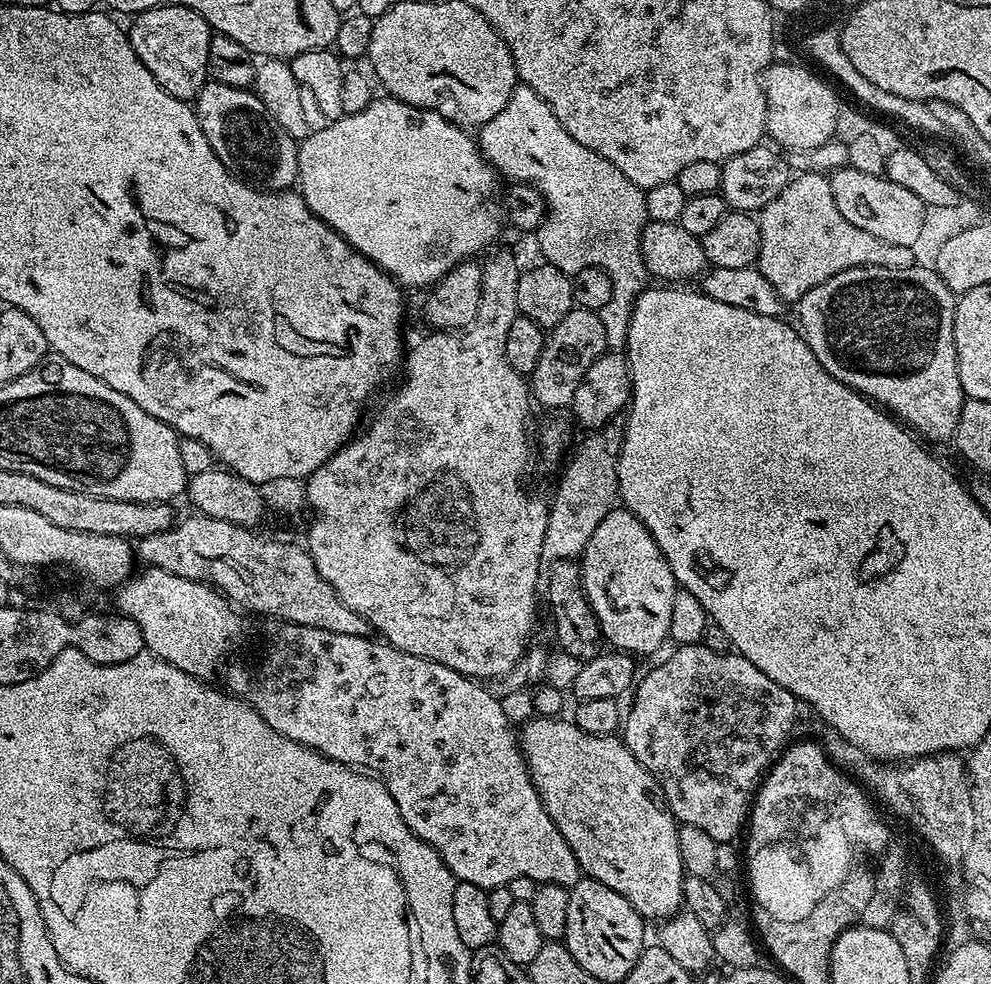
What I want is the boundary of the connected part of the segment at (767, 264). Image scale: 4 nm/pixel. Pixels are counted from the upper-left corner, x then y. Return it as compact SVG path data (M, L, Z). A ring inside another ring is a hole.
M819 172L793 175L786 190L758 213L760 221L760 252L755 267L778 290L785 302L799 302L814 286L834 278L834 274L851 268L889 268L902 270L917 263L915 251L906 246L894 246L858 230L846 222L834 206L828 176Z

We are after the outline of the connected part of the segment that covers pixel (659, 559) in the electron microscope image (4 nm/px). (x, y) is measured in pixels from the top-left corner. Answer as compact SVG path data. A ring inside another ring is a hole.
M616 506L602 518L590 540L586 542L582 559L579 561L580 573L584 579L584 593L600 623L600 635L608 640L613 649L627 652L641 658L647 652L656 652L669 639L670 613L674 606L674 594L678 585L658 542L642 526L642 522L623 506Z

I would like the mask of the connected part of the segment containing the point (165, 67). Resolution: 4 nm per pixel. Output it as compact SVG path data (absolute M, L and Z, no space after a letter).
M158 6L135 13L132 28L127 29L128 41L142 58L142 66L150 70L154 82L174 98L185 102L195 101L202 86L210 79L208 55L214 35L211 26L194 10L186 6Z

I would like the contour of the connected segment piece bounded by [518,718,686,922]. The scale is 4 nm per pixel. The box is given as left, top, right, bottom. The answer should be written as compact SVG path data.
M533 719L525 722L524 729L519 729L518 743L520 751L524 754L524 761L528 763L528 773L532 776L532 784L538 790L545 810L550 814L554 826L558 826L562 838L566 838L570 850L574 850L574 858L578 858L581 873L587 874L591 879L602 882L606 886L610 886L610 890L622 894L622 898L626 898L626 902L630 902L630 906L634 906L634 910L638 910L638 914L649 921L656 920L655 922L660 922L669 916L675 916L677 912L681 911L684 902L684 878L686 873L682 862L682 854L678 850L678 822L672 816L672 811L668 809L668 803L664 800L660 788L656 784L656 779L640 765L638 758L634 758L634 754L630 754L630 750L625 746L623 739L617 738L615 735L595 736L594 734L586 734L586 730L579 728L571 719Z

